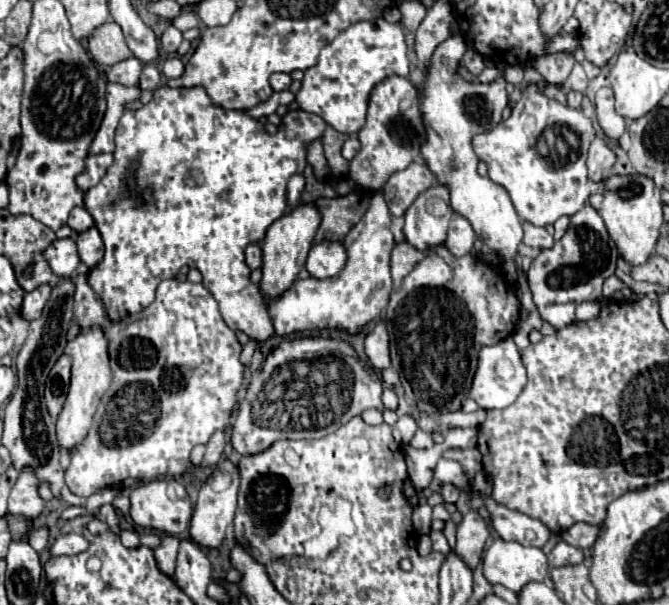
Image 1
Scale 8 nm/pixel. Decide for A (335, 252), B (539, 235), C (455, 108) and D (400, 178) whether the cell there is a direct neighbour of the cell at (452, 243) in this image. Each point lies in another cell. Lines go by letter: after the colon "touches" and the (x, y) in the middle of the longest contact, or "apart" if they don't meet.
A: apart
B: apart
C: touches (468, 222)
D: apart

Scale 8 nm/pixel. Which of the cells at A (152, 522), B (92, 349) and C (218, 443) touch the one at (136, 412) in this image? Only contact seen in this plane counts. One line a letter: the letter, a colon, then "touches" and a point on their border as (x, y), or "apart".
A: touches (158, 479)
B: touches (110, 383)
C: touches (214, 432)

